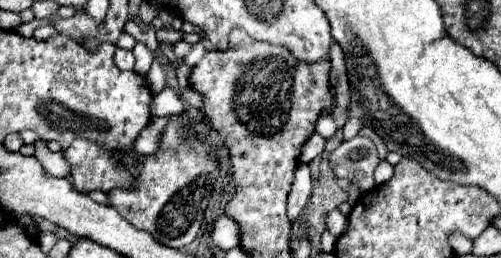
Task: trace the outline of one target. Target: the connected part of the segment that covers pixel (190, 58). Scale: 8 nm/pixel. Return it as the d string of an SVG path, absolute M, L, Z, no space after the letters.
M198 42L198 44L194 44L192 48L190 48L190 52L184 56L184 60L186 60L186 64L190 64L190 66L196 66L196 62L204 56L204 44L202 42Z

